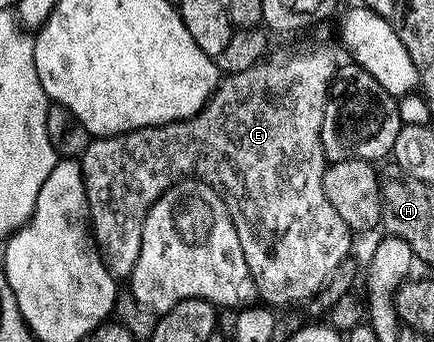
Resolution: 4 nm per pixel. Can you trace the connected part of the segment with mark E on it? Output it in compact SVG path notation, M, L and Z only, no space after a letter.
M307 48L304 52L291 52L288 56L281 57L280 60L271 59L264 59L249 70L220 79L218 88L207 99L202 110L195 116L190 116L188 120L174 120L168 124L158 124L148 128L138 128L132 132L123 132L120 136L100 136L92 139L91 145L86 148L81 157L85 194L87 195L87 214L89 227L95 237L99 255L103 257L103 263L107 265L112 276L116 278L130 277L133 266L137 262L137 254L141 250L141 230L148 209L151 208L153 202L157 202L157 198L161 198L165 189L172 188L176 180L184 178L203 180L206 184L217 186L218 194L233 218L237 238L241 238L241 250L245 254L245 262L249 266L249 274L255 283L258 299L268 305L299 304L302 300L303 303L310 301L311 297L318 294L323 289L324 284L331 279L337 266L341 266L341 262L352 255L352 229L347 227L345 218L341 218L341 214L337 214L337 210L333 210L329 198L325 198L325 186L323 185L325 157L319 135L325 118L325 106L331 91L331 81L337 75L335 52L331 48Z

